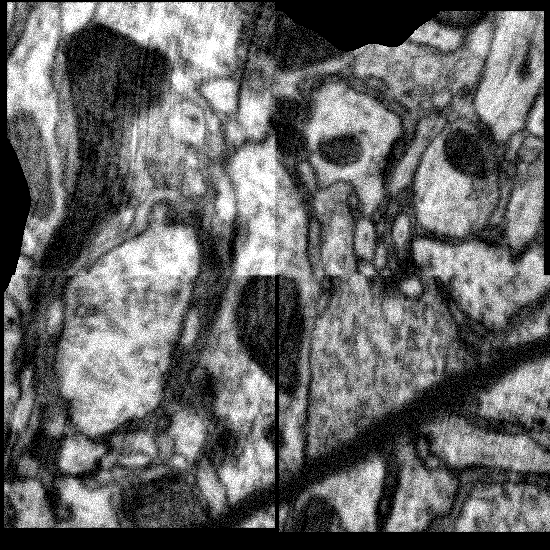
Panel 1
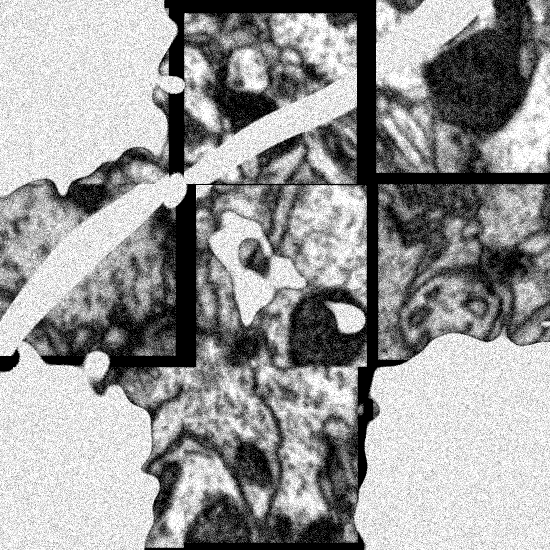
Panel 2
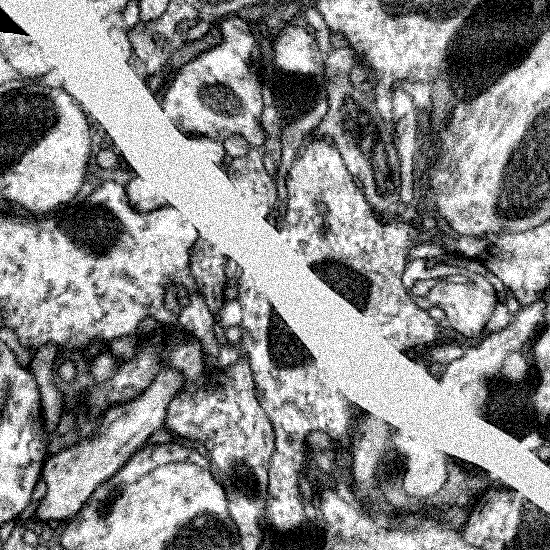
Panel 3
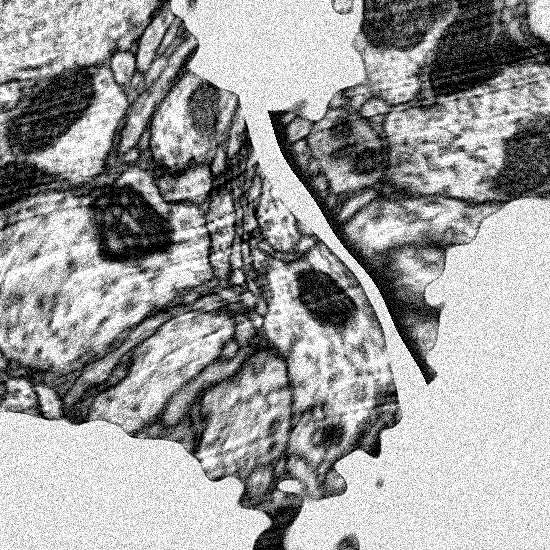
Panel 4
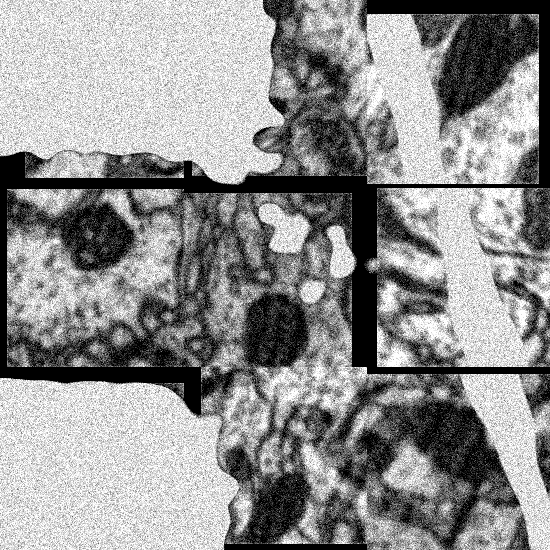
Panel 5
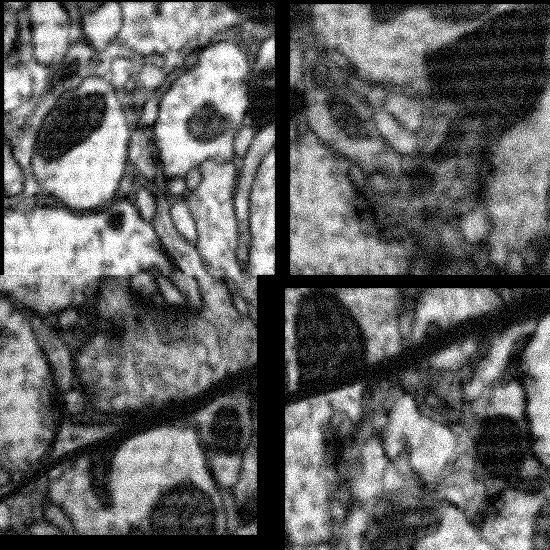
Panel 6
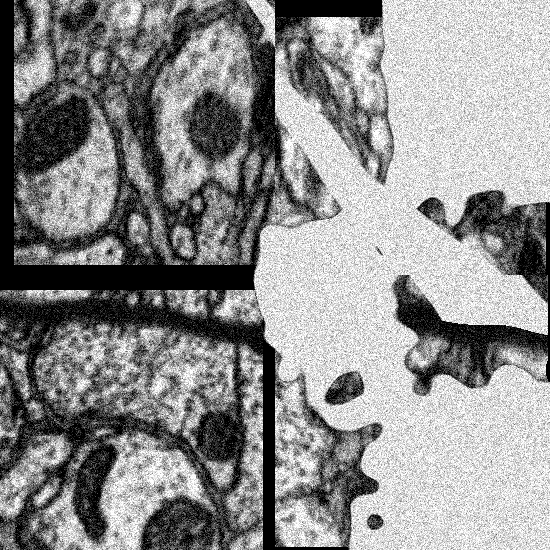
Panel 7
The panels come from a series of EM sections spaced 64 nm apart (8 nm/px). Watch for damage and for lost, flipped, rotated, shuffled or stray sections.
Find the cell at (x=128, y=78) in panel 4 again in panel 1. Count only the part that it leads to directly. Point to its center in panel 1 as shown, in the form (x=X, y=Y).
(x=441, y=100)

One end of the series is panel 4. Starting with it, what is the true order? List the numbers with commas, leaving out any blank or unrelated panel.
4, 5, 3, 2, 6, 7, 1

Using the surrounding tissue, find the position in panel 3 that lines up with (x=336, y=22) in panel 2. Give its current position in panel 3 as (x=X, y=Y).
(x=389, y=9)

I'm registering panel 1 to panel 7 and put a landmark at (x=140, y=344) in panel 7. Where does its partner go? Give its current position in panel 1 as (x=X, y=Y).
(x=389, y=369)

